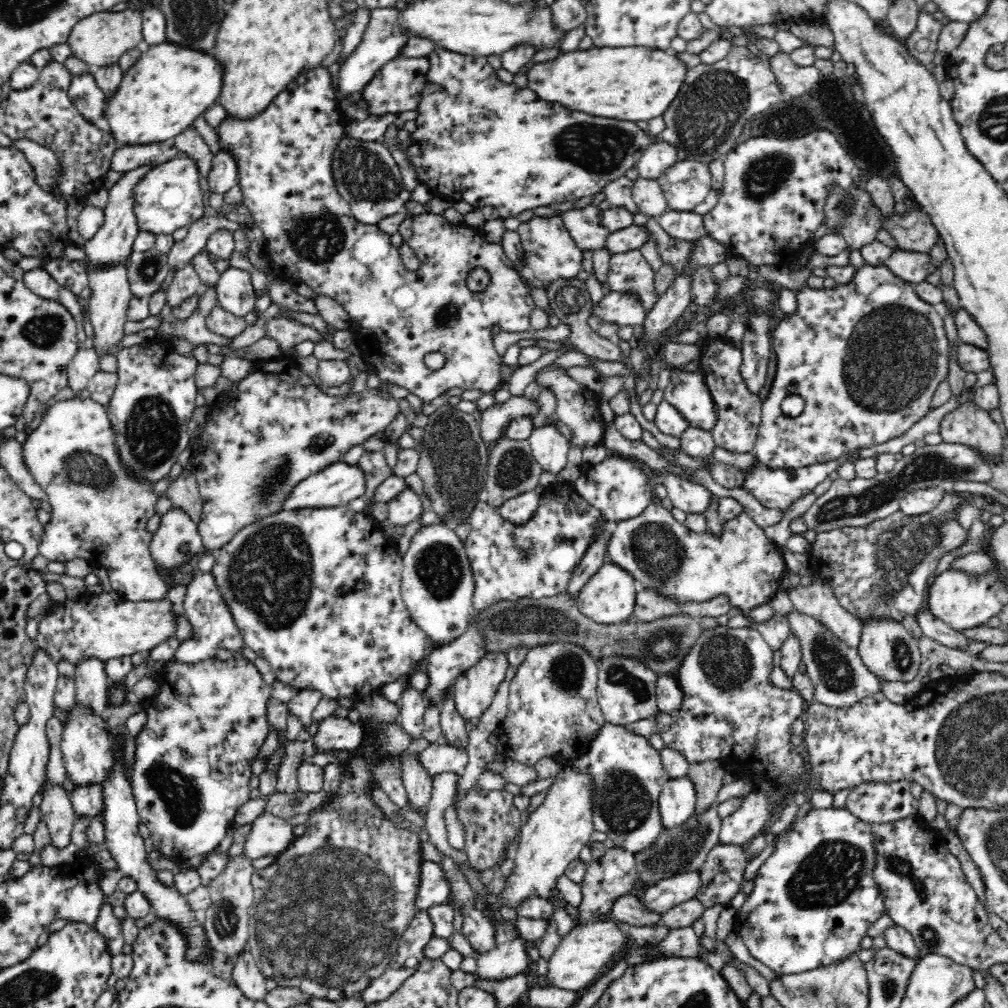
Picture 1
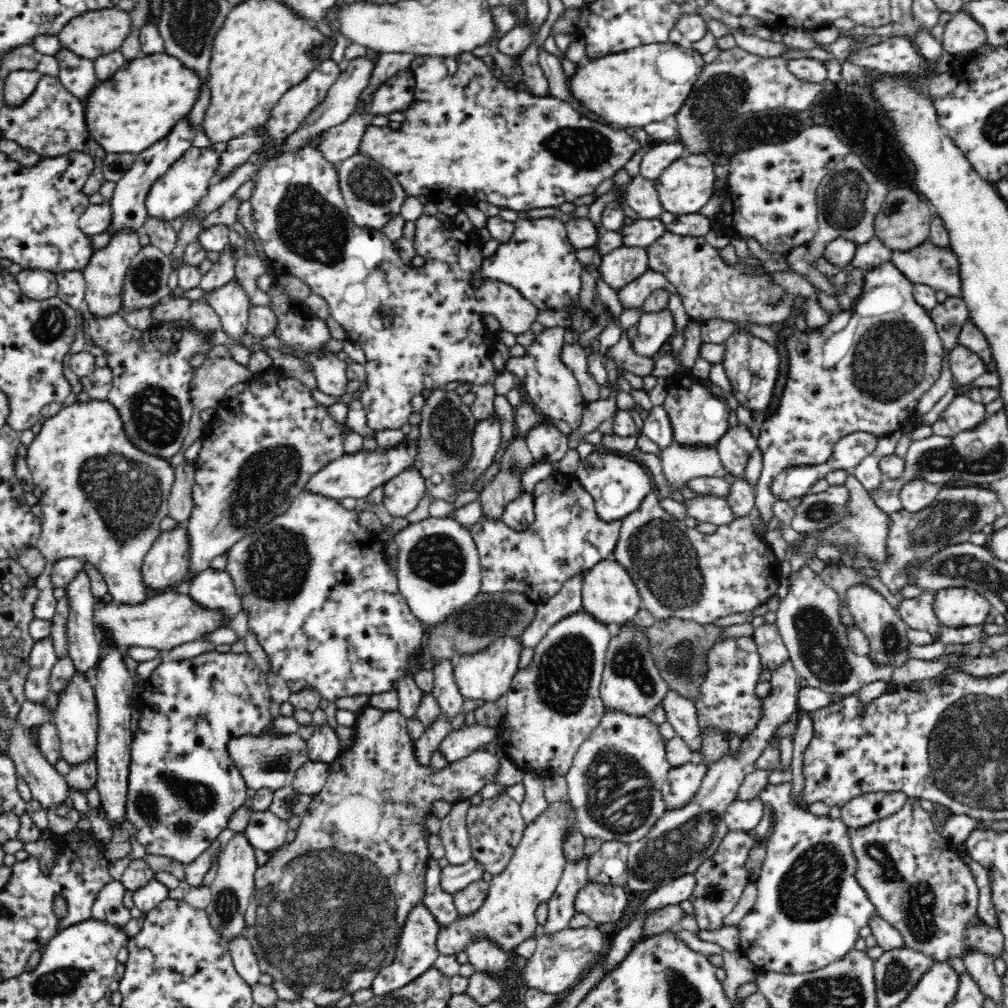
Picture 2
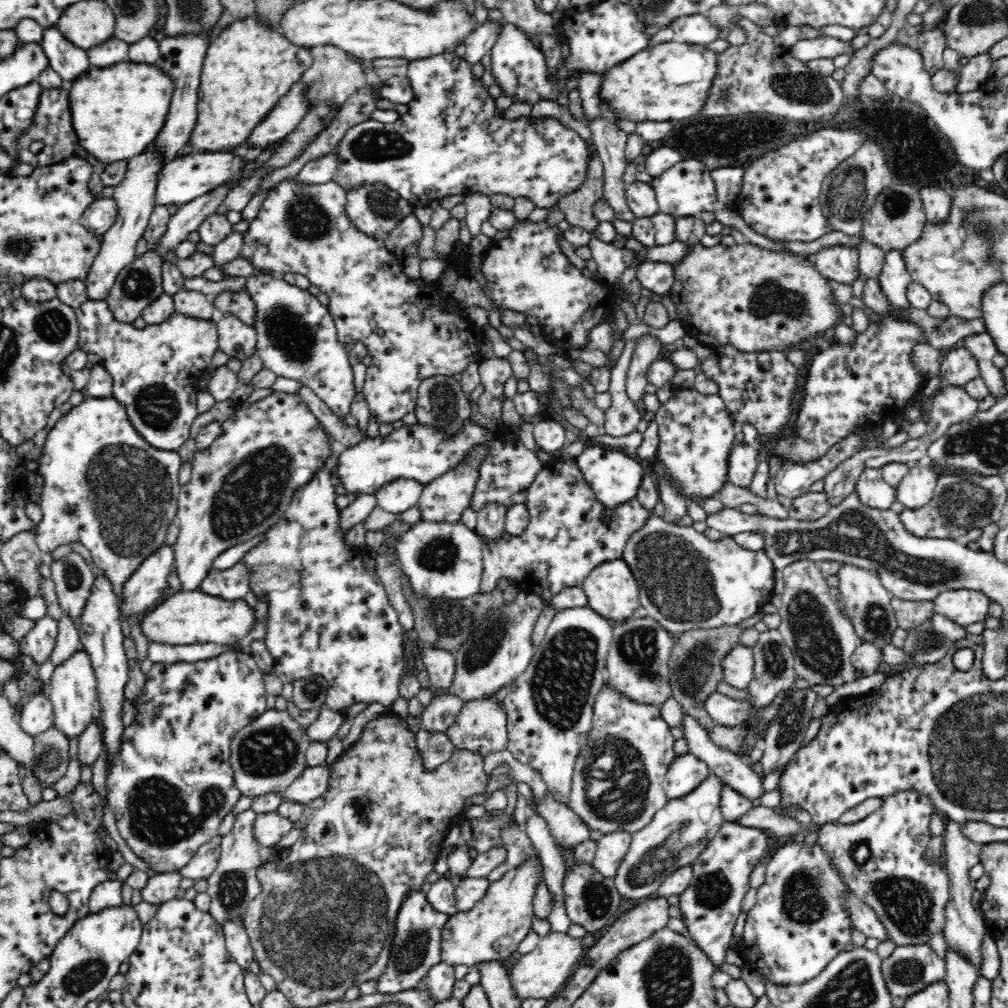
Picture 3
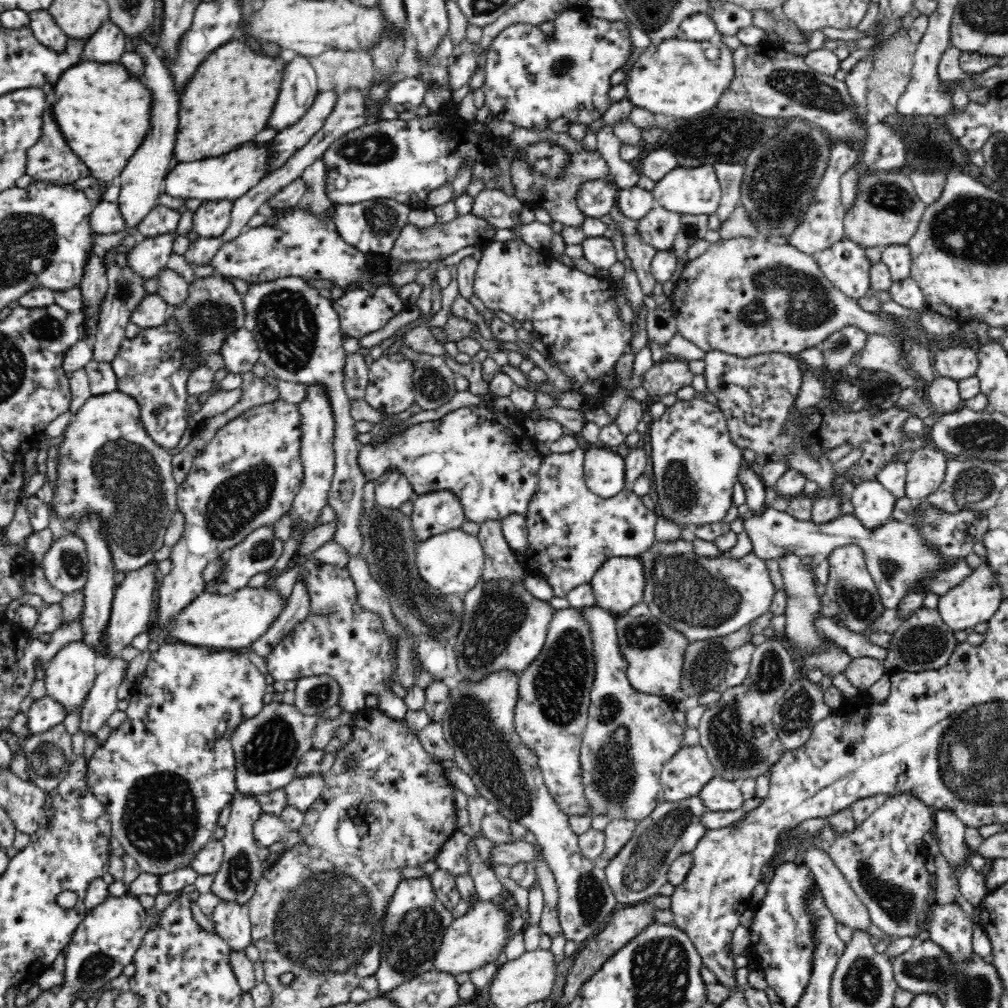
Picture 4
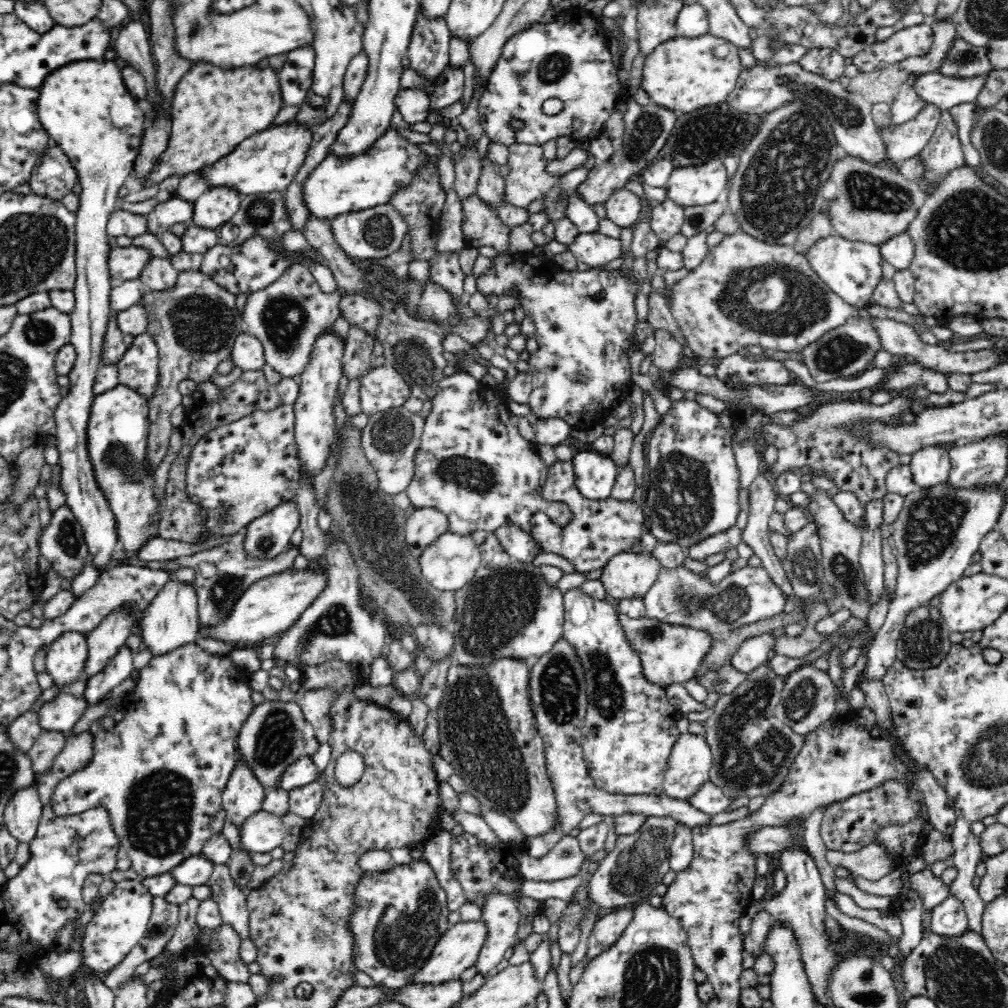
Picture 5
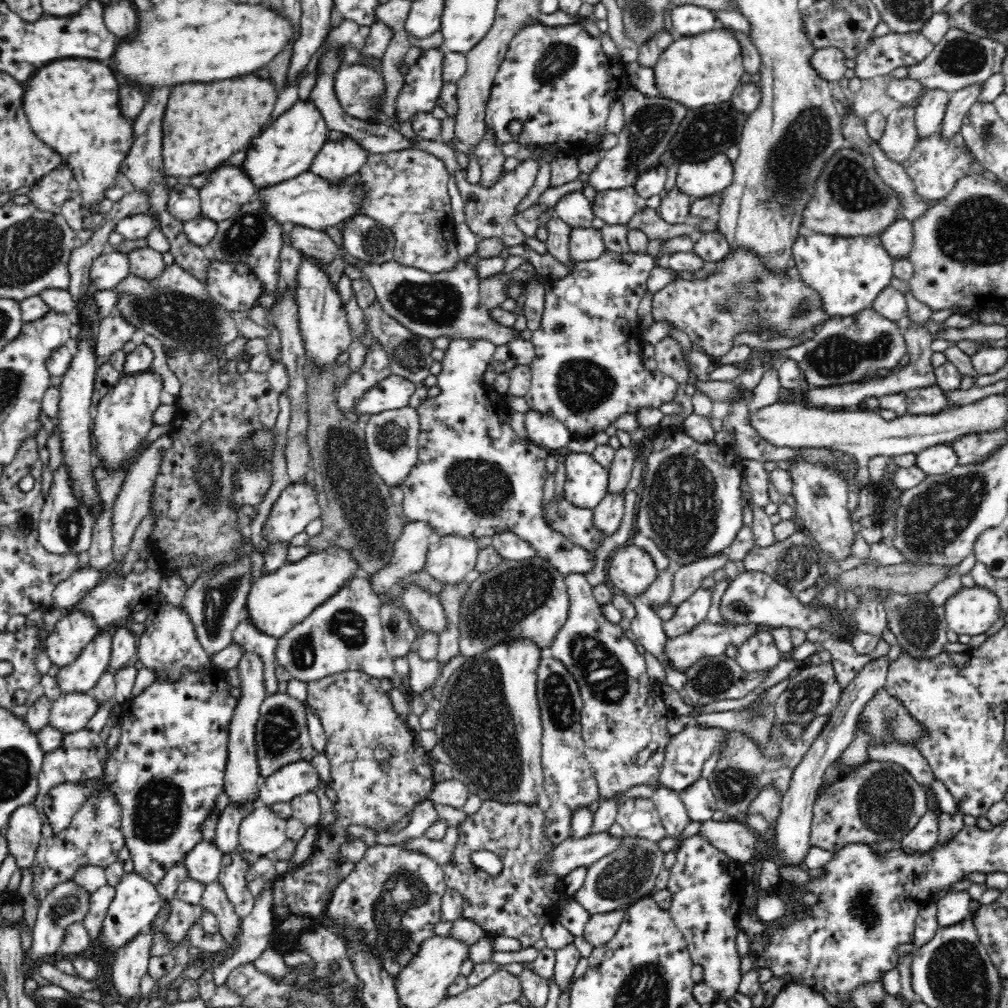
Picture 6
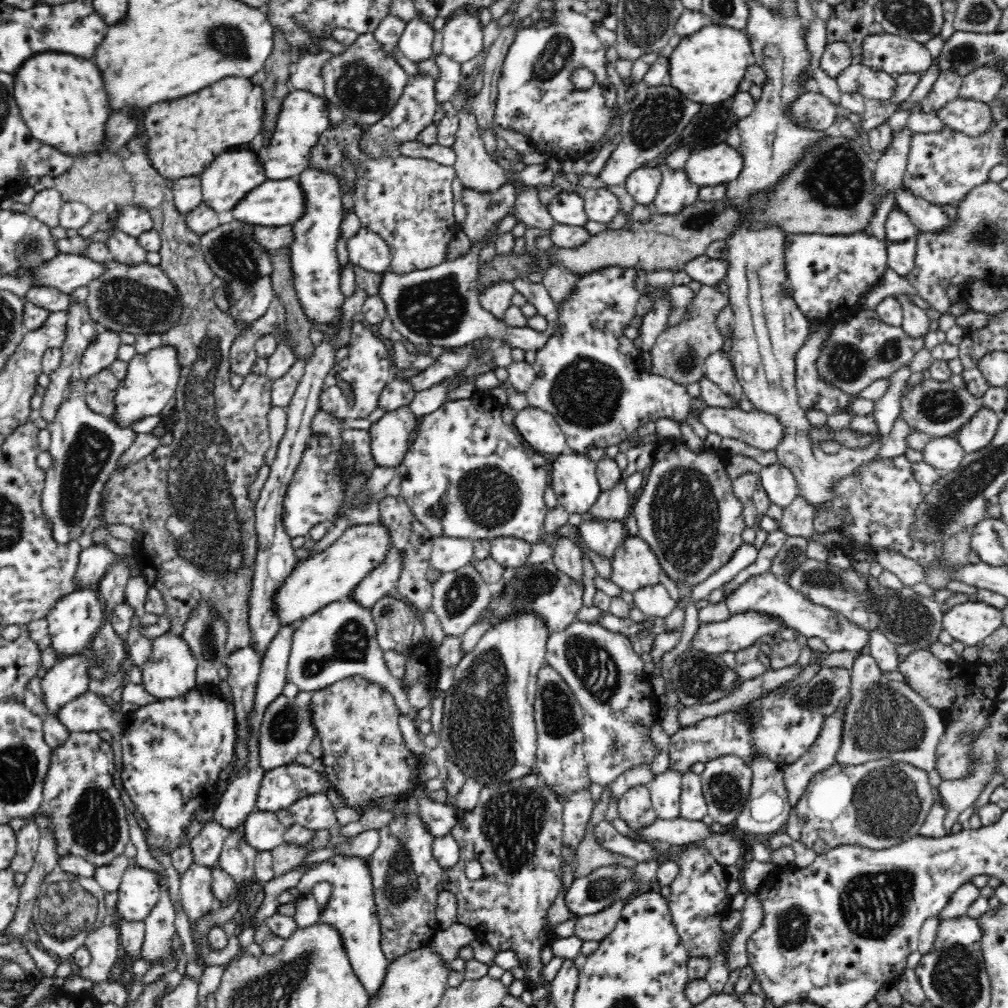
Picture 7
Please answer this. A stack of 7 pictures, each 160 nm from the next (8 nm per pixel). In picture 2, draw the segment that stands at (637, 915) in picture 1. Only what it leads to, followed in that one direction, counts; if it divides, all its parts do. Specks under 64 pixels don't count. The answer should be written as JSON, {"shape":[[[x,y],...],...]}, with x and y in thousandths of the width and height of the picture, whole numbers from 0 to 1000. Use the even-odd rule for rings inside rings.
{"shape":[[[583,873],[573,885],[569,900],[570,906],[580,907],[593,920],[614,914],[622,897],[617,879]]]}

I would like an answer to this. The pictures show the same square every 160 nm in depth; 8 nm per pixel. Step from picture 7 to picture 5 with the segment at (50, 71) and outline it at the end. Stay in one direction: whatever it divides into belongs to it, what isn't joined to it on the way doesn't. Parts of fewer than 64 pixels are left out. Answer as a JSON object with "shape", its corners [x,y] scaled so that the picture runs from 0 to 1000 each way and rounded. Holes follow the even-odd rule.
{"shape":[[[106,59],[76,61],[48,73],[44,77],[44,81],[38,86],[36,108],[38,108],[40,125],[46,129],[49,137],[57,141],[62,150],[67,154],[71,166],[75,168],[75,175],[81,188],[78,194],[78,207],[74,210],[74,259],[76,268],[76,277],[72,286],[74,304],[68,312],[70,317],[69,341],[75,346],[75,357],[73,357],[71,367],[66,371],[66,390],[62,393],[55,410],[56,428],[54,432],[60,452],[61,487],[64,490],[64,498],[81,523],[81,529],[87,540],[89,550],[93,552],[92,561],[97,565],[105,566],[109,562],[112,562],[109,552],[117,545],[119,535],[116,533],[115,511],[112,510],[108,496],[104,495],[103,489],[95,479],[93,461],[91,461],[91,455],[89,455],[87,449],[87,421],[91,398],[95,393],[92,388],[93,378],[96,367],[101,361],[102,337],[107,318],[111,313],[109,288],[113,284],[113,280],[109,278],[109,271],[107,270],[107,252],[110,246],[107,243],[106,220],[109,213],[114,209],[113,203],[117,199],[117,190],[121,187],[123,179],[129,173],[129,169],[134,165],[145,125],[143,113],[137,105],[137,100],[129,95],[127,89],[125,89],[119,67],[113,61]]]}

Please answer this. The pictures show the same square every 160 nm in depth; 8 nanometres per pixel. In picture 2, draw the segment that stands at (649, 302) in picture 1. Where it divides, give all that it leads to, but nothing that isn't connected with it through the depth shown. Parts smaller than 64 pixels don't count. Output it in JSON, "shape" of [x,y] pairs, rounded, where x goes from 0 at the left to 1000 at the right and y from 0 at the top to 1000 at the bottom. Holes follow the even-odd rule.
{"shape":[[[617,243],[596,252],[593,266],[599,280],[610,288],[631,278],[644,265],[644,254],[641,245]]]}

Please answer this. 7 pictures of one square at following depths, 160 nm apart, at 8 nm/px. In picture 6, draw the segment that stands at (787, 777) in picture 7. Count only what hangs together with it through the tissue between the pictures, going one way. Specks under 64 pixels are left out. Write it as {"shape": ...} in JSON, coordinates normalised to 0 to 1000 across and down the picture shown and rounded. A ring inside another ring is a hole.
{"shape":[[[875,652],[859,659],[850,669],[850,673],[836,684],[831,698],[818,712],[817,722],[812,726],[796,750],[796,754],[786,764],[782,784],[776,788],[775,803],[771,810],[770,823],[770,852],[780,859],[794,859],[802,841],[804,841],[804,817],[806,817],[806,802],[810,794],[810,784],[817,775],[820,762],[830,754],[847,734],[851,710],[857,704],[857,698],[867,690],[867,687],[878,682],[882,659],[881,652]]]}

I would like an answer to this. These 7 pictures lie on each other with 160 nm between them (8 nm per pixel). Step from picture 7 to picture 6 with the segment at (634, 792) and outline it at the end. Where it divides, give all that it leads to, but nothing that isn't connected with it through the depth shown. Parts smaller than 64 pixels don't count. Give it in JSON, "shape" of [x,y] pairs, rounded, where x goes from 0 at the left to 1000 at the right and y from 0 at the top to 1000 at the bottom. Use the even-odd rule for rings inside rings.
{"shape":[[[621,792],[614,800],[610,815],[618,821],[620,829],[645,832],[650,836],[662,829],[646,792]]]}

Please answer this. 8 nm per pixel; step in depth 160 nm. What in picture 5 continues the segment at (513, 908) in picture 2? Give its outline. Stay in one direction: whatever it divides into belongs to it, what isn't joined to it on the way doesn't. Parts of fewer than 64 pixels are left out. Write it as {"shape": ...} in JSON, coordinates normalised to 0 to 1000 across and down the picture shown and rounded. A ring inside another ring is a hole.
{"shape":[[[454,915],[434,934],[429,945],[423,955],[408,968],[405,977],[436,977],[447,972],[454,972],[458,965],[467,958],[471,958],[474,948],[480,939],[482,934],[483,920],[476,915]]]}

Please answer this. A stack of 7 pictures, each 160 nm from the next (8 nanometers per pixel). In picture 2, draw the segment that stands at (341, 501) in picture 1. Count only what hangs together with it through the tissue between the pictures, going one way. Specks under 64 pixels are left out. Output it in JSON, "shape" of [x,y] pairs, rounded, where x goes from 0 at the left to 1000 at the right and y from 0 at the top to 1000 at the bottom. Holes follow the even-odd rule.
{"shape":[[[411,429],[402,434],[394,442],[385,445],[376,443],[370,448],[359,446],[352,450],[342,449],[337,452],[337,455],[331,456],[324,463],[319,464],[319,467],[315,468],[315,470],[310,471],[303,486],[314,488],[314,490],[331,494],[335,497],[345,493],[353,494],[354,496],[361,495],[371,485],[384,480],[389,474],[397,472],[399,468],[415,466],[414,452],[417,450],[415,438],[417,438],[417,434]]]}

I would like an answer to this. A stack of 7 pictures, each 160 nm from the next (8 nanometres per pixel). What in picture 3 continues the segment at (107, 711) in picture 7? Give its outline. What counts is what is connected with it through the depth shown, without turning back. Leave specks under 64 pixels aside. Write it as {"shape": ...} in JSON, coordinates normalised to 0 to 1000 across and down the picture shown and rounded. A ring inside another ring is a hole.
{"shape":[[[37,687],[30,690],[28,697],[23,700],[18,715],[24,726],[35,731],[55,720],[54,711],[49,688]]]}

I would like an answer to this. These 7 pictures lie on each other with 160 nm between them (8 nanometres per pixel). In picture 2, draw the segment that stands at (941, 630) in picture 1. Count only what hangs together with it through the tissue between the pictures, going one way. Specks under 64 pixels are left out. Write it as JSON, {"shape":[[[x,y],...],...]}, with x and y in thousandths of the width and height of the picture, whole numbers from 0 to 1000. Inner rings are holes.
{"shape":[[[914,588],[911,592],[894,595],[890,608],[901,623],[927,630],[931,627],[931,619],[934,619],[926,604],[927,596],[927,588]]]}

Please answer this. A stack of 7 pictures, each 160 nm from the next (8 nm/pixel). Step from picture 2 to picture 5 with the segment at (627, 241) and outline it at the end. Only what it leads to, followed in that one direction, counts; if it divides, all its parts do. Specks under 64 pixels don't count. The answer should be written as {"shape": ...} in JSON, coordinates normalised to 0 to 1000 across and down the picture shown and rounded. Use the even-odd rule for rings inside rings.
{"shape":[[[665,197],[655,200],[647,206],[645,222],[647,228],[654,234],[655,243],[659,243],[669,232],[676,230],[680,217],[680,206]]]}

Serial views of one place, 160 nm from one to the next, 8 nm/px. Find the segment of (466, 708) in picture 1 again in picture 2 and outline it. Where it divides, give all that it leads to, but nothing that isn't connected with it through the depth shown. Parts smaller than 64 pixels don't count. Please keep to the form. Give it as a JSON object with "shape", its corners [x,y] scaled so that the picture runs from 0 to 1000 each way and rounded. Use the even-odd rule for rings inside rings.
{"shape":[[[494,631],[480,645],[450,653],[449,673],[456,688],[469,699],[496,692],[500,687],[504,687],[511,669],[516,665],[514,659],[518,644],[516,631]]]}

